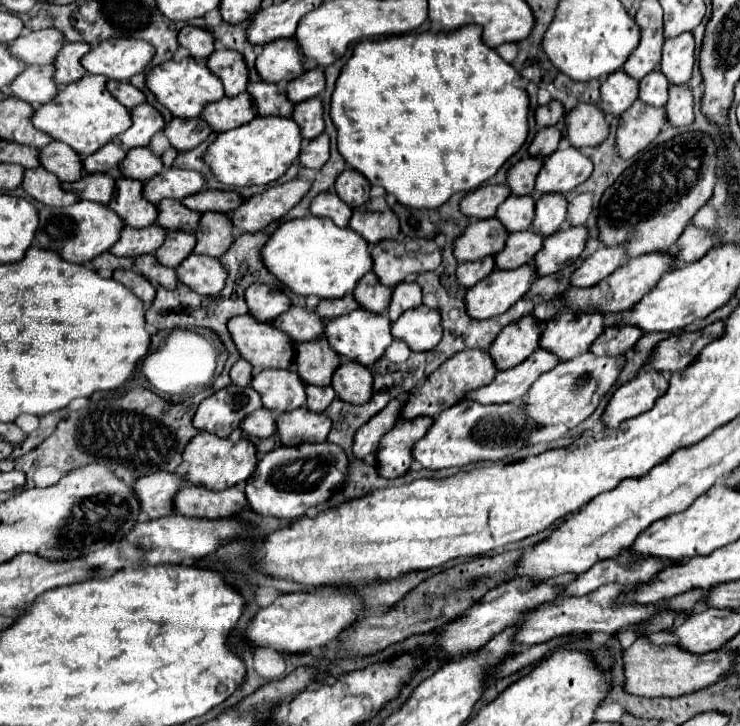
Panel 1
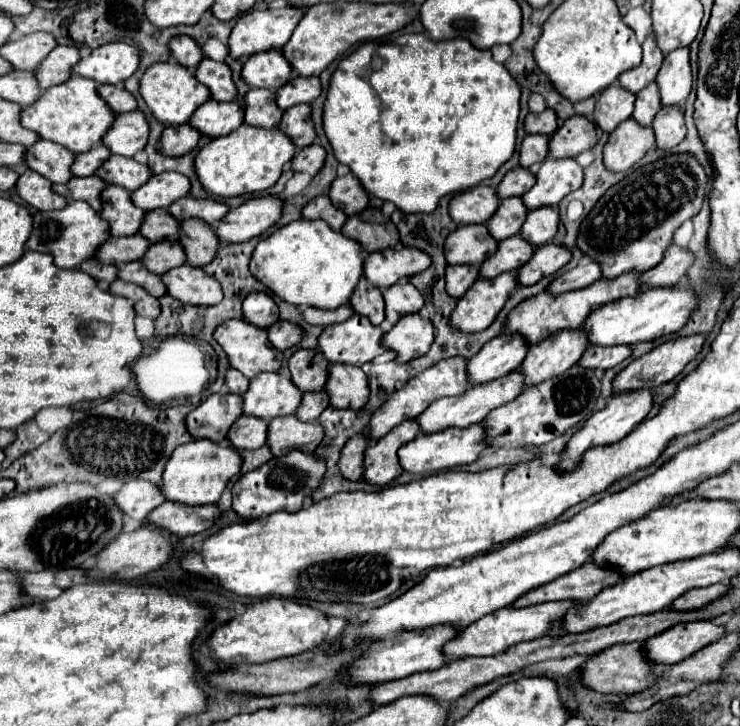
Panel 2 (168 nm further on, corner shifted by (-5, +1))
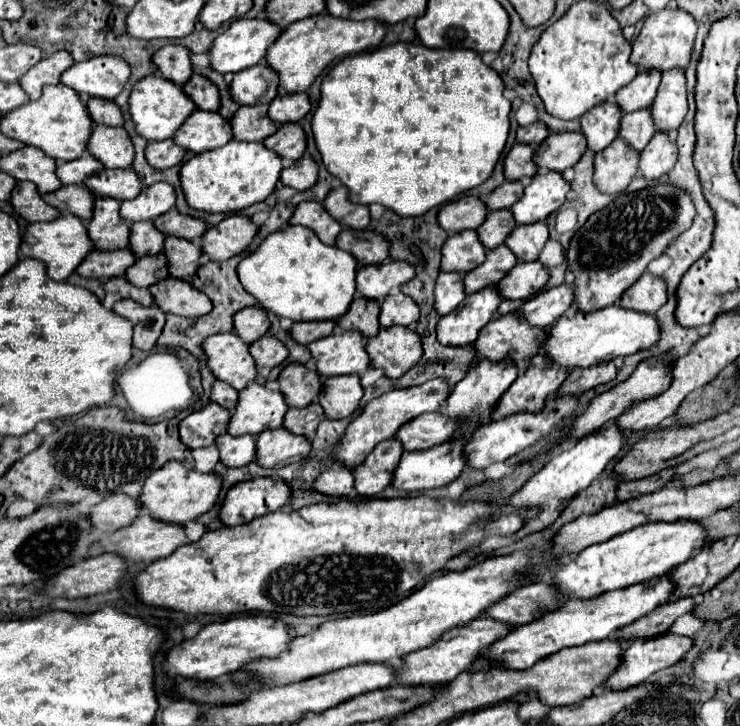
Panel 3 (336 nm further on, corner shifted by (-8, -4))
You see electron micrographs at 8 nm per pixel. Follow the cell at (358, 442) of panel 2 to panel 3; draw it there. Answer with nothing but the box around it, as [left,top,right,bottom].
[313,460,353,496]

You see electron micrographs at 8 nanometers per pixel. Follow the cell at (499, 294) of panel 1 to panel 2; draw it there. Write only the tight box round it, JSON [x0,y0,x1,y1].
[450,273,516,333]

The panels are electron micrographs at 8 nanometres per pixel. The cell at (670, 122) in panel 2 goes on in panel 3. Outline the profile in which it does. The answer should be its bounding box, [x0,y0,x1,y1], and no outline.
[639,132,679,180]

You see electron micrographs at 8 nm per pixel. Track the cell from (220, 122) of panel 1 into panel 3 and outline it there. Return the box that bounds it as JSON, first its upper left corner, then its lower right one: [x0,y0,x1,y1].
[173,110,233,154]

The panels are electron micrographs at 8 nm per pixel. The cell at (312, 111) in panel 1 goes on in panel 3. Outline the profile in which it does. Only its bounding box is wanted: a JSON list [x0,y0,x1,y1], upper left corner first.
[263,122,307,160]

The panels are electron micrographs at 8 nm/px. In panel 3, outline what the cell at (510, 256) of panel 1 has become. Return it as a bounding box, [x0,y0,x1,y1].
[465,244,517,294]

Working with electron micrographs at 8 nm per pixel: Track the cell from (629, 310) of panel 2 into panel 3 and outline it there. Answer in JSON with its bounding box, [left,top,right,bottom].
[543,304,661,370]

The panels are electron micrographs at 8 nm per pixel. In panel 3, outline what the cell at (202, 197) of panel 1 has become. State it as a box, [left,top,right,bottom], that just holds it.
[153,208,207,240]

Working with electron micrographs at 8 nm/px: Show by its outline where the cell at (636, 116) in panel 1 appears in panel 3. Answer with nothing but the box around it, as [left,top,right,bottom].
[595,138,639,194]

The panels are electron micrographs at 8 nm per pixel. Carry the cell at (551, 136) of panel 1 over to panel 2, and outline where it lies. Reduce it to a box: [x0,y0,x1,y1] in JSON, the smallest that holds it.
[520,135,548,169]

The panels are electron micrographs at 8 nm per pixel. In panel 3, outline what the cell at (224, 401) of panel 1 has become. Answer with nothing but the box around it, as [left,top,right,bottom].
[179,402,231,450]

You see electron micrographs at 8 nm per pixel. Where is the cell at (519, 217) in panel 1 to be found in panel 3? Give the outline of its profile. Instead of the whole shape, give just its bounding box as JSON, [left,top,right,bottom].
[477,208,517,248]

